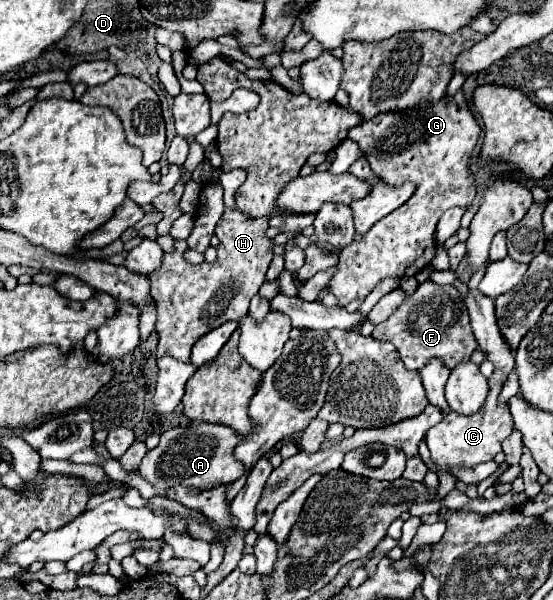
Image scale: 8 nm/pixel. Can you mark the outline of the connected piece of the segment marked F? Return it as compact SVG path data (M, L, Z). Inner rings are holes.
M435 282L421 284L415 294L389 320L375 326L373 338L391 342L401 354L401 360L407 370L419 370L431 358L439 358L447 368L453 368L459 362L469 360L477 346L469 324L469 312L463 300L457 296L457 288L439 286ZM435 308L445 308L445 312L439 312L435 316Z

